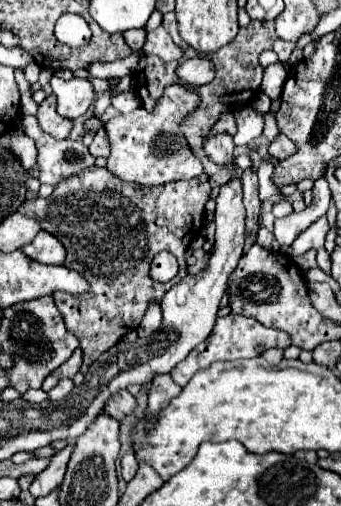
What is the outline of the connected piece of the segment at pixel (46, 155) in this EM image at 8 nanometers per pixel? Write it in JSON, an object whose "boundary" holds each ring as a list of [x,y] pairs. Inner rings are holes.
{"boundary":[[[24,116],[22,124],[24,134],[30,136],[38,146],[40,184],[58,186],[62,180],[94,166],[96,158],[88,148],[78,148],[78,140],[56,140],[54,136],[40,130],[36,116]]]}

